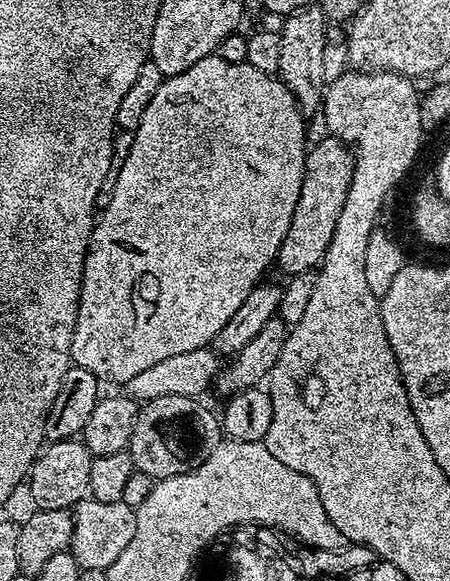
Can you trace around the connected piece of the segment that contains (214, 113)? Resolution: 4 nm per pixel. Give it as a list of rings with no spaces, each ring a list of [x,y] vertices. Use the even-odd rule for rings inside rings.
[[[213,55],[198,59],[194,67],[186,67],[186,71],[178,75],[164,78],[154,99],[150,99],[150,104],[142,114],[142,123],[138,123],[130,151],[123,154],[121,161],[124,162],[121,165],[119,162],[115,170],[108,206],[99,210],[92,227],[88,254],[84,260],[84,274],[80,280],[78,319],[74,323],[72,340],[72,365],[90,371],[101,382],[123,383],[174,355],[211,346],[218,331],[226,327],[226,322],[234,316],[234,311],[238,311],[246,295],[250,295],[252,288],[263,278],[260,276],[268,268],[273,268],[276,254],[282,247],[282,239],[286,239],[286,230],[290,228],[290,219],[294,219],[294,203],[298,203],[298,191],[302,191],[304,178],[304,121],[306,117],[300,111],[296,96],[279,76],[258,71],[258,67],[249,65],[247,61],[226,63],[226,59]]]

